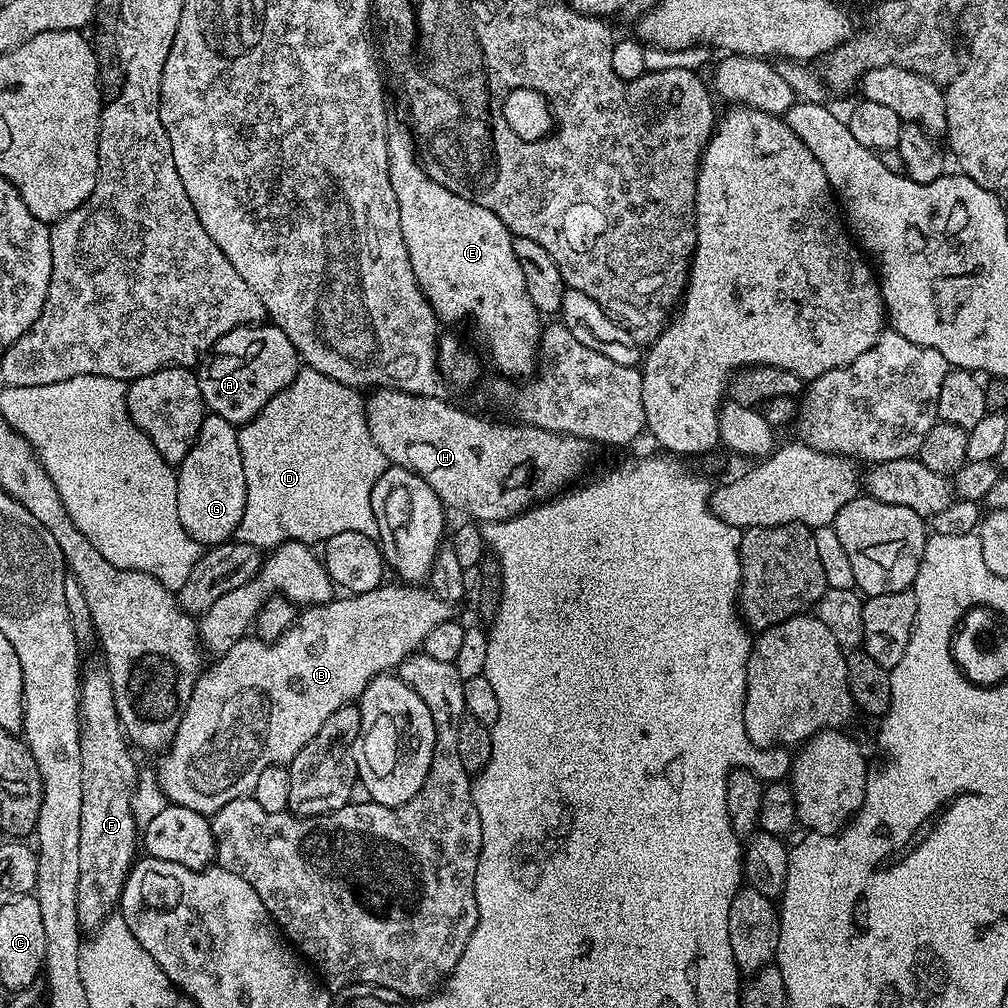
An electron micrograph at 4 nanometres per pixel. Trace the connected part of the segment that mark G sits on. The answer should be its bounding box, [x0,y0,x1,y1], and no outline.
[178,415,246,546]

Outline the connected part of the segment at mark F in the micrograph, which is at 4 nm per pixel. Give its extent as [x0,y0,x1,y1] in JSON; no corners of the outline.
[78,667,138,934]

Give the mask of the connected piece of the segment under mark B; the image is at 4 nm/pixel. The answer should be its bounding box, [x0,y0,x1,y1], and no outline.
[158,582,453,814]

